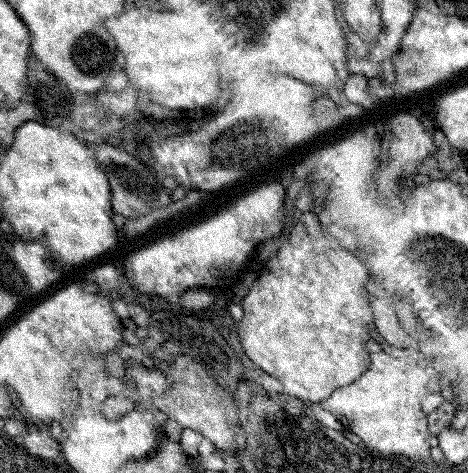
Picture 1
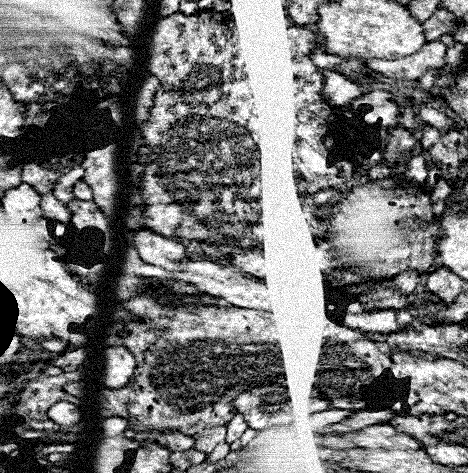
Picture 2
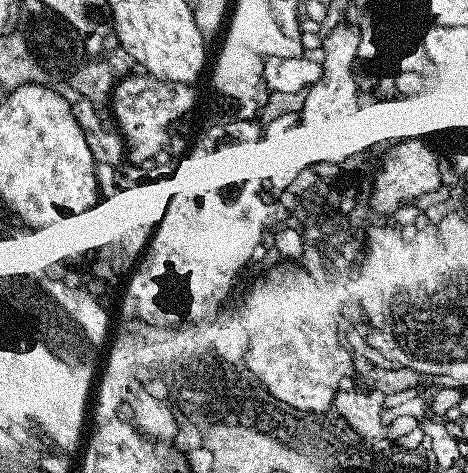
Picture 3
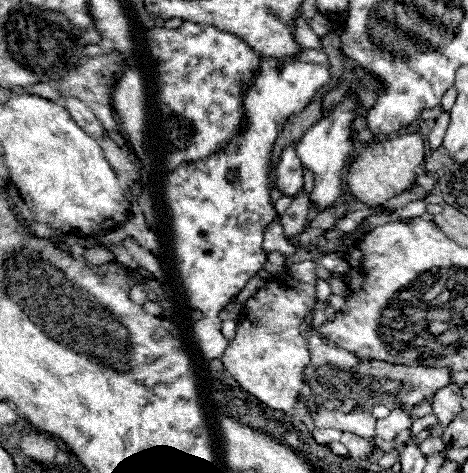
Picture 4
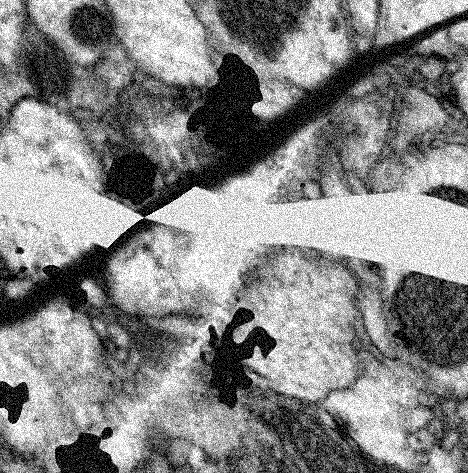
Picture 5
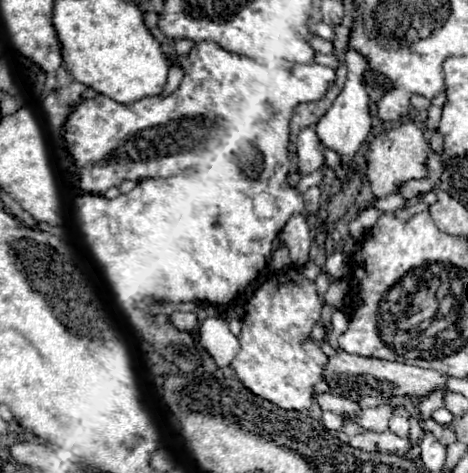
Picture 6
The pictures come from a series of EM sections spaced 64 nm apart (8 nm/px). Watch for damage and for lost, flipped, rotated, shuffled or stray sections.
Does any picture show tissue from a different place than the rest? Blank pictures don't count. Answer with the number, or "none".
2

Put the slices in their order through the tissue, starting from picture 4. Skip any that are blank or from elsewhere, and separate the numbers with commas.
4, 6, 3, 5, 1

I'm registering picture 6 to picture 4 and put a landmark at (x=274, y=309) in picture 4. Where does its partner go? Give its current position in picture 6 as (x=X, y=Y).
(x=278, y=313)

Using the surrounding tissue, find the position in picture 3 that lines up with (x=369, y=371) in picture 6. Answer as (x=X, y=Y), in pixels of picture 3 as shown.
(x=381, y=373)

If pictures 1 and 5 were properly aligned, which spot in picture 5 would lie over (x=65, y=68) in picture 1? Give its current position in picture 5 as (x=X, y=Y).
(x=64, y=40)

